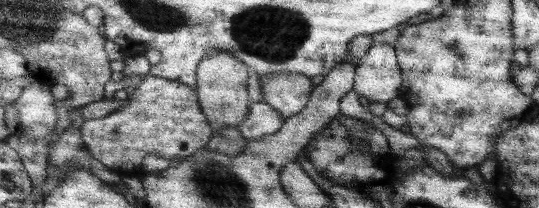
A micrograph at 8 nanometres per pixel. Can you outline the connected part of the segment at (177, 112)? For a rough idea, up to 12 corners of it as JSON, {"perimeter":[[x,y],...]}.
{"perimeter":[[152,74],[80,128],[112,172],[200,152],[198,90]]}

